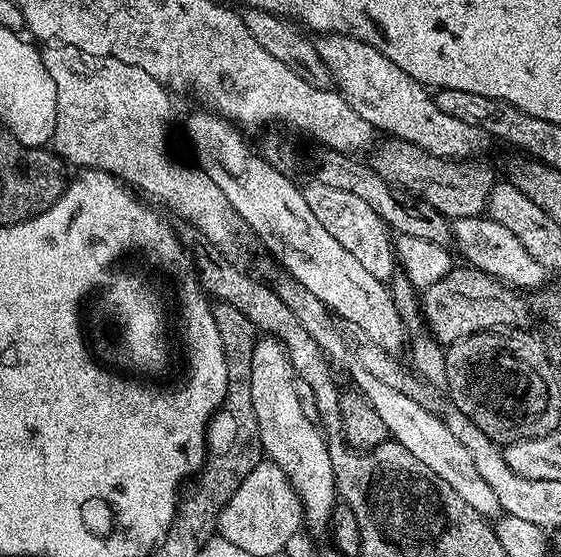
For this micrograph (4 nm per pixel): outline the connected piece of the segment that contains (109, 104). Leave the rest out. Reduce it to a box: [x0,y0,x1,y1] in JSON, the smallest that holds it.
[41,44,244,258]

